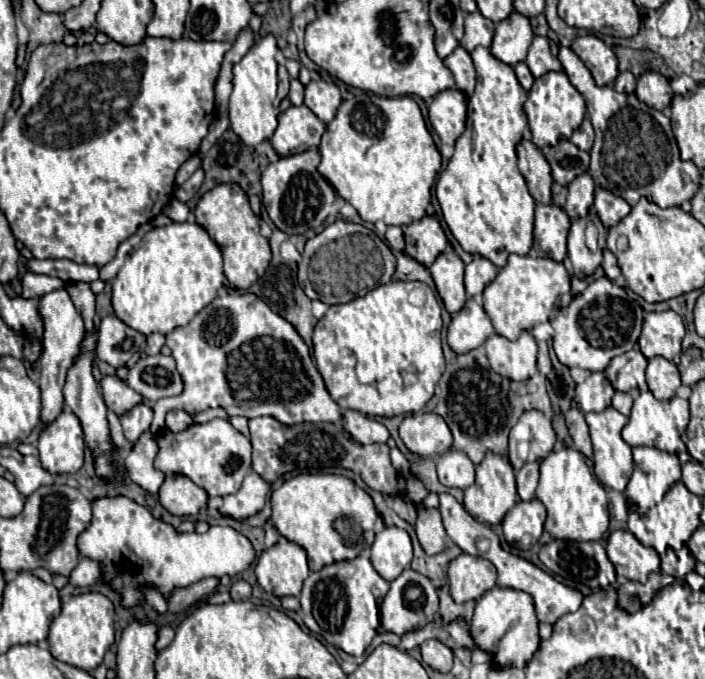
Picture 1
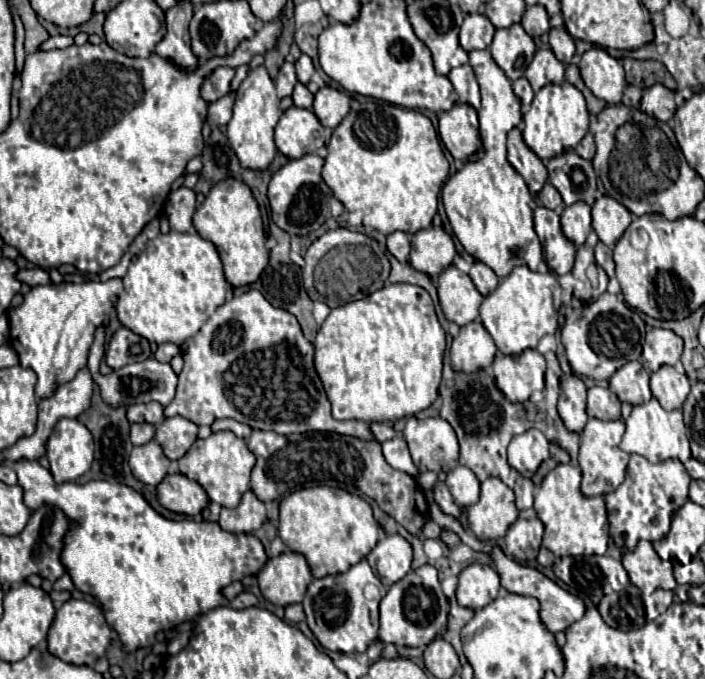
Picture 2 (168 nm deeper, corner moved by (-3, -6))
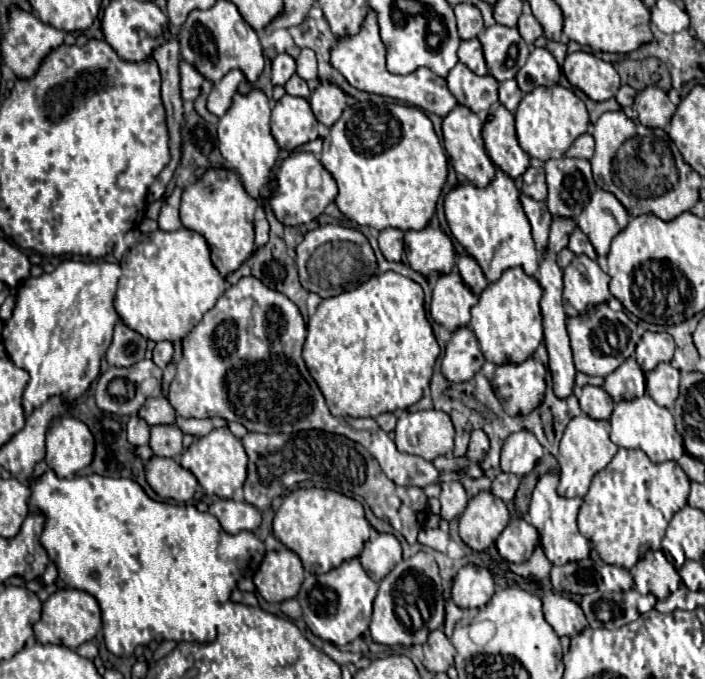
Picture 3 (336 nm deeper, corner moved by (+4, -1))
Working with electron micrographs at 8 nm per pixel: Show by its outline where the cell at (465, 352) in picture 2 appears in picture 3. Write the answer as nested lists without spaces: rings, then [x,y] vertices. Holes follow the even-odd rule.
[[[467,326],[455,330],[441,360],[443,376],[451,382],[471,380],[471,376],[475,376],[483,364],[485,358],[483,352],[479,350],[479,342],[473,330]]]

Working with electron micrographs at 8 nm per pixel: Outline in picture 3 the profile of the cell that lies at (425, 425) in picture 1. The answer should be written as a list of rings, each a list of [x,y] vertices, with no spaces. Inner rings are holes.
[[[407,412],[397,420],[395,444],[399,452],[421,456],[433,462],[437,456],[453,452],[453,424],[445,412]]]

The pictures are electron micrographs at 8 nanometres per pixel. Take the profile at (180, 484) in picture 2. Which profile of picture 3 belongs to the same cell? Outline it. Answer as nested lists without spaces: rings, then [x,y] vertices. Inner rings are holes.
[[[151,456],[145,464],[147,484],[163,498],[173,498],[177,502],[187,502],[197,490],[195,476],[171,458]]]

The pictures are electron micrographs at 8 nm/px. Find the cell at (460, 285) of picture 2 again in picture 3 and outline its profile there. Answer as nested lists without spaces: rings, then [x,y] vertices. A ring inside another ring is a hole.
[[[457,270],[439,276],[433,288],[431,316],[437,324],[455,332],[469,324],[469,310],[477,304],[477,296],[463,284]]]

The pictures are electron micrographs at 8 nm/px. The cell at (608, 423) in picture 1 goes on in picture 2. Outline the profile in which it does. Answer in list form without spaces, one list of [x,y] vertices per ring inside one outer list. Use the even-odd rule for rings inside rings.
[[[590,419],[582,431],[582,439],[580,439],[580,457],[578,457],[578,467],[582,471],[582,493],[584,495],[606,495],[612,493],[614,489],[618,489],[618,485],[622,485],[624,475],[626,475],[626,467],[628,467],[628,459],[630,455],[624,453],[618,445],[622,441],[624,435],[624,421],[602,421],[602,419]]]

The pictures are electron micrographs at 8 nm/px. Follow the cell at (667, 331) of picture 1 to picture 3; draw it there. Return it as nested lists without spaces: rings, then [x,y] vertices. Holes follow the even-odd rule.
[[[645,332],[636,346],[634,356],[643,372],[649,372],[661,362],[671,362],[673,350],[673,338],[667,332]]]

